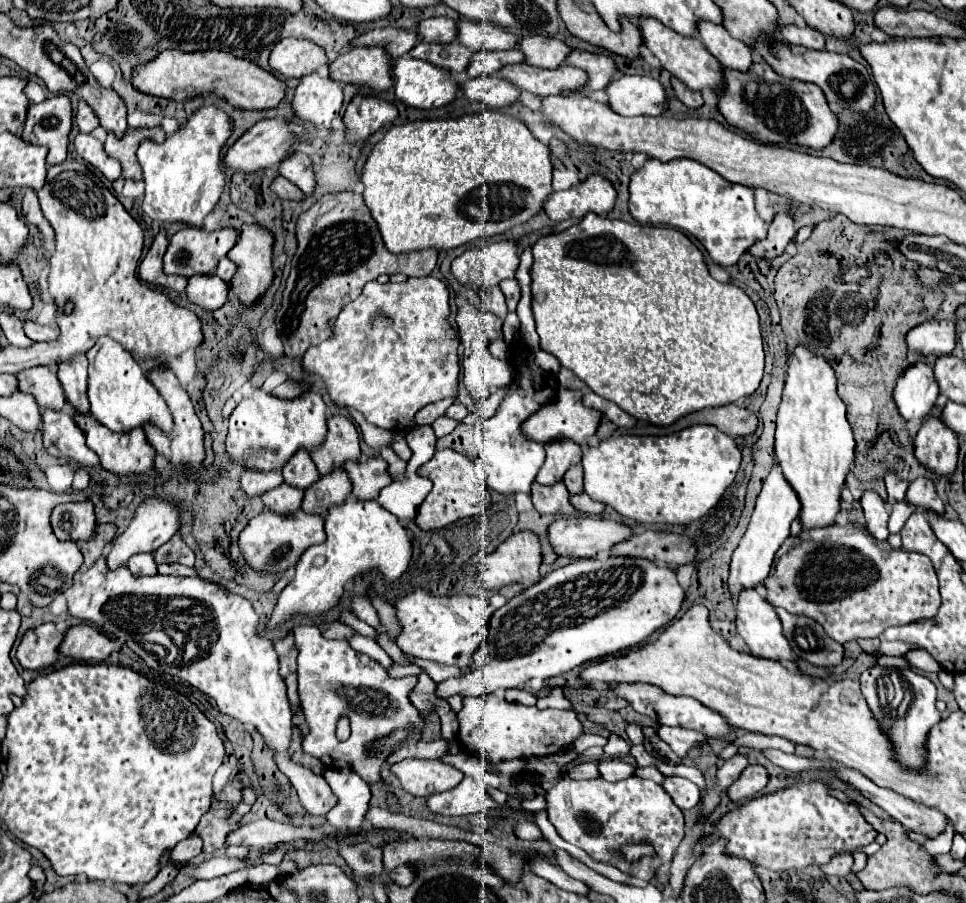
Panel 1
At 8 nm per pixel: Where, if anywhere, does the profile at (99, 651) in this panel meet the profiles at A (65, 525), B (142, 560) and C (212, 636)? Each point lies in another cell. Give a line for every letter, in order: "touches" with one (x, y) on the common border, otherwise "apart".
A: apart
B: apart
C: touches (108, 634)

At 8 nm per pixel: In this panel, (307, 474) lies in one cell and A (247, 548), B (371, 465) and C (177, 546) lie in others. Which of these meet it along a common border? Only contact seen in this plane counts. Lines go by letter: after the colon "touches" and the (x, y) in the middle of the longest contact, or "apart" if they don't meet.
A: apart
B: apart
C: apart

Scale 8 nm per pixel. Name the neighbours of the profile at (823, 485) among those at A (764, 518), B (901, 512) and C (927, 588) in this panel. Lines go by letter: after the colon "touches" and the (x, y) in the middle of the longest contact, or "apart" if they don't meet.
A: touches (791, 487)
B: apart
C: touches (818, 527)

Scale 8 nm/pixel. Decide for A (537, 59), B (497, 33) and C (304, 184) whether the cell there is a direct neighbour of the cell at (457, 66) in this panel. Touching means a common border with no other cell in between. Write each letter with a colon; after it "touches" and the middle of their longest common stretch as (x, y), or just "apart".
A: apart
B: touches (465, 46)
C: apart

